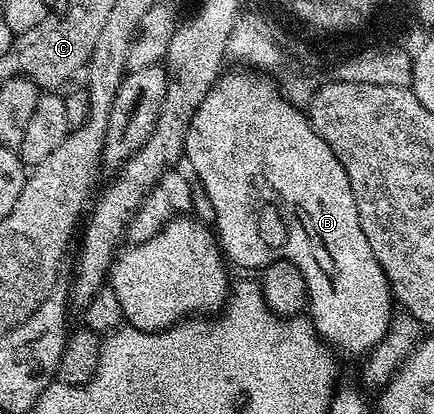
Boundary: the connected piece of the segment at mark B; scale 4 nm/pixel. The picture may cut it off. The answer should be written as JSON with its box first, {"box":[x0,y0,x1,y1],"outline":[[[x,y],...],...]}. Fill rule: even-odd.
{"box":[184,70,396,358],"outline":[[[230,70],[223,71],[222,75],[219,76],[218,80],[212,86],[212,90],[208,94],[208,98],[204,98],[204,102],[200,102],[200,110],[196,110],[196,118],[192,120],[192,126],[188,132],[188,138],[186,139],[186,150],[184,153],[185,159],[188,161],[190,159],[190,164],[194,167],[193,175],[196,177],[198,175],[198,180],[202,183],[203,188],[206,190],[207,196],[210,198],[210,208],[214,211],[214,224],[213,227],[216,229],[216,239],[221,247],[223,257],[231,265],[234,264],[238,268],[250,268],[255,264],[258,270],[266,268],[272,262],[277,260],[287,260],[292,262],[292,266],[296,266],[296,270],[300,270],[300,274],[304,274],[304,282],[306,283],[306,295],[308,297],[308,316],[309,319],[314,321],[314,330],[326,341],[327,344],[333,346],[343,357],[346,356],[359,356],[359,358],[365,357],[369,353],[371,348],[376,347],[381,340],[386,336],[386,331],[390,328],[390,322],[392,317],[396,312],[396,301],[392,295],[392,289],[388,278],[384,274],[384,270],[380,266],[380,262],[376,262],[376,254],[372,254],[372,246],[368,246],[368,238],[364,238],[364,230],[360,226],[360,214],[356,210],[356,198],[352,194],[352,186],[348,182],[348,174],[344,174],[344,166],[340,166],[338,161],[338,155],[330,149],[328,142],[324,142],[324,138],[320,138],[320,134],[316,134],[316,130],[310,124],[310,117],[301,107],[290,103],[283,92],[281,87],[274,85],[272,81],[269,80],[269,75],[257,74],[250,70],[238,70],[242,72],[230,72]]]}

